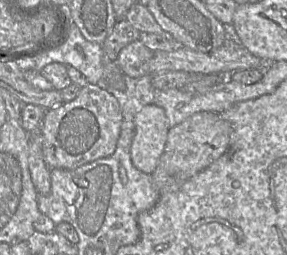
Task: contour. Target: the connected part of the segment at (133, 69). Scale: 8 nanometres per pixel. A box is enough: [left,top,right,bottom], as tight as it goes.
[114,40,153,78]

